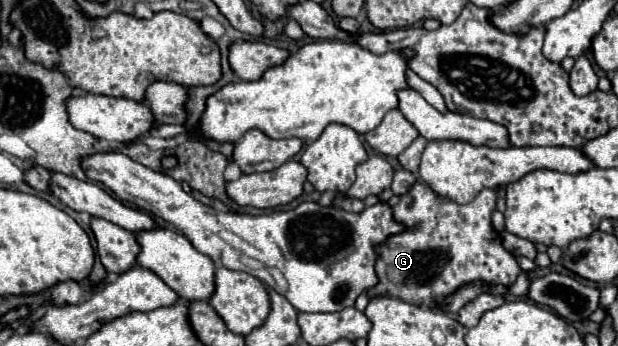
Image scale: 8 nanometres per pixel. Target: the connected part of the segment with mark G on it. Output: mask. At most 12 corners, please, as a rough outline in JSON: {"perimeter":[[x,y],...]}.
{"perimeter":[[416,181],[394,205],[408,229],[378,247],[378,287],[434,307],[462,283],[522,273],[490,223]]}

